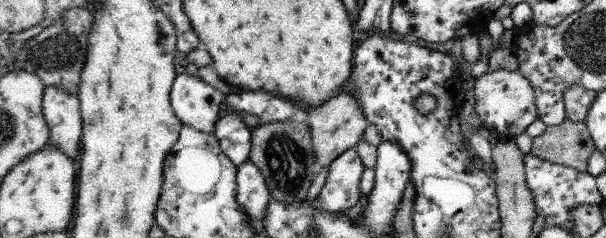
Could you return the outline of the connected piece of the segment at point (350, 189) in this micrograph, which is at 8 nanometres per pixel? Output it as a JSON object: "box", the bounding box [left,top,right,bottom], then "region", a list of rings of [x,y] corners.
{"box":[317,147,366,214],"region":[[[353,147],[331,163],[326,184],[317,197],[324,213],[346,214],[360,200],[360,176],[366,169],[362,162],[358,150]]]}

